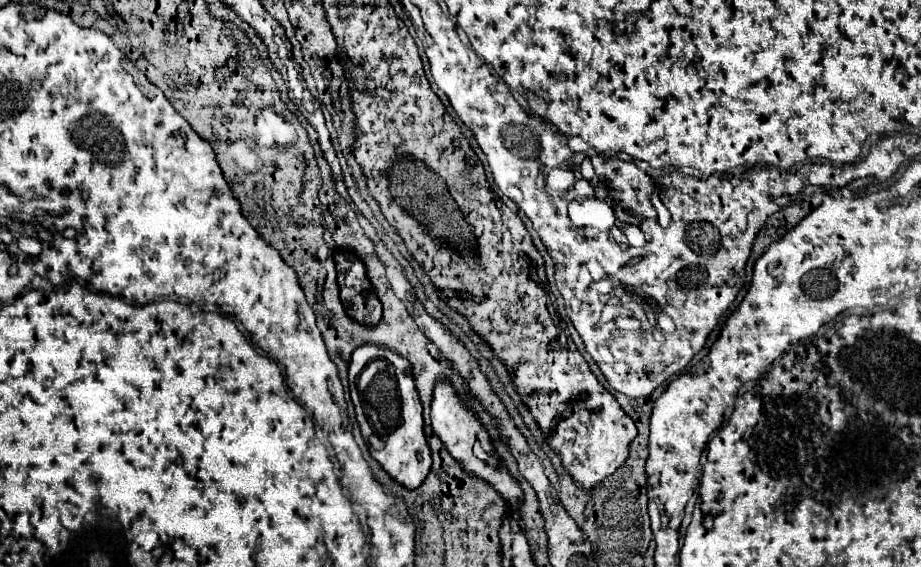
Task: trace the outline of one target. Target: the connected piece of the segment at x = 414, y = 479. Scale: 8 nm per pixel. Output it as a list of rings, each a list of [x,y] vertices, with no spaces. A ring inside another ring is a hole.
[[[361,344],[351,354],[349,390],[363,438],[369,440],[371,434],[377,434],[385,442],[385,448],[371,450],[371,456],[397,482],[411,490],[419,488],[431,468],[431,448],[423,432],[423,408],[409,362],[381,344]],[[375,360],[383,360],[385,366],[369,366]]]

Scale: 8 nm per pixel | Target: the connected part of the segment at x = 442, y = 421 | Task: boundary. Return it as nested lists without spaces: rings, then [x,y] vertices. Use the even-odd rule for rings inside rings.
[[[435,384],[433,402],[431,402],[431,426],[437,432],[437,436],[443,440],[443,444],[447,446],[447,450],[451,452],[451,456],[457,458],[457,460],[461,460],[463,468],[469,474],[487,480],[497,492],[501,492],[501,496],[505,500],[513,500],[515,496],[523,496],[521,484],[509,474],[509,470],[495,468],[487,460],[481,460],[481,458],[475,456],[475,452],[473,452],[473,438],[477,438],[477,436],[489,436],[489,434],[487,434],[485,426],[479,422],[479,416],[471,408],[467,408],[465,404],[461,404],[461,396],[457,396],[457,390],[453,388],[453,384]]]

